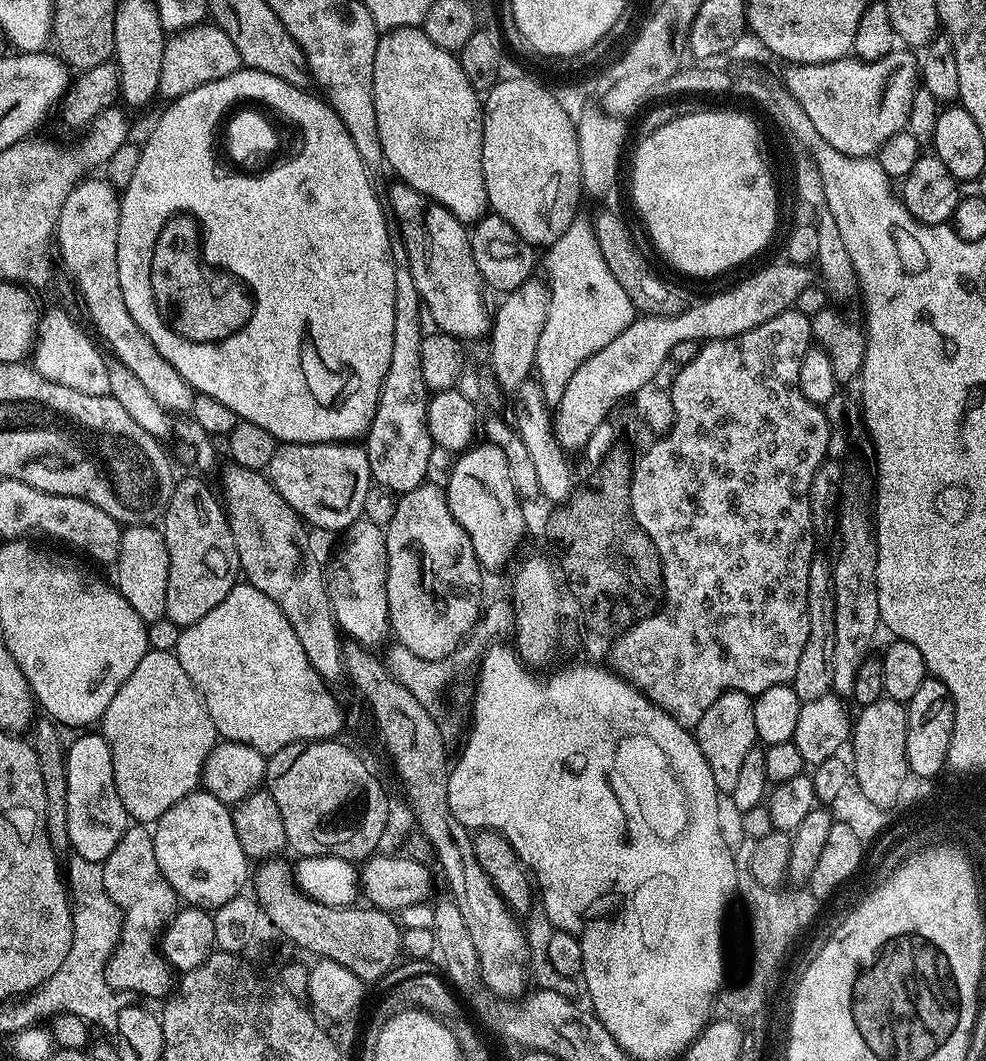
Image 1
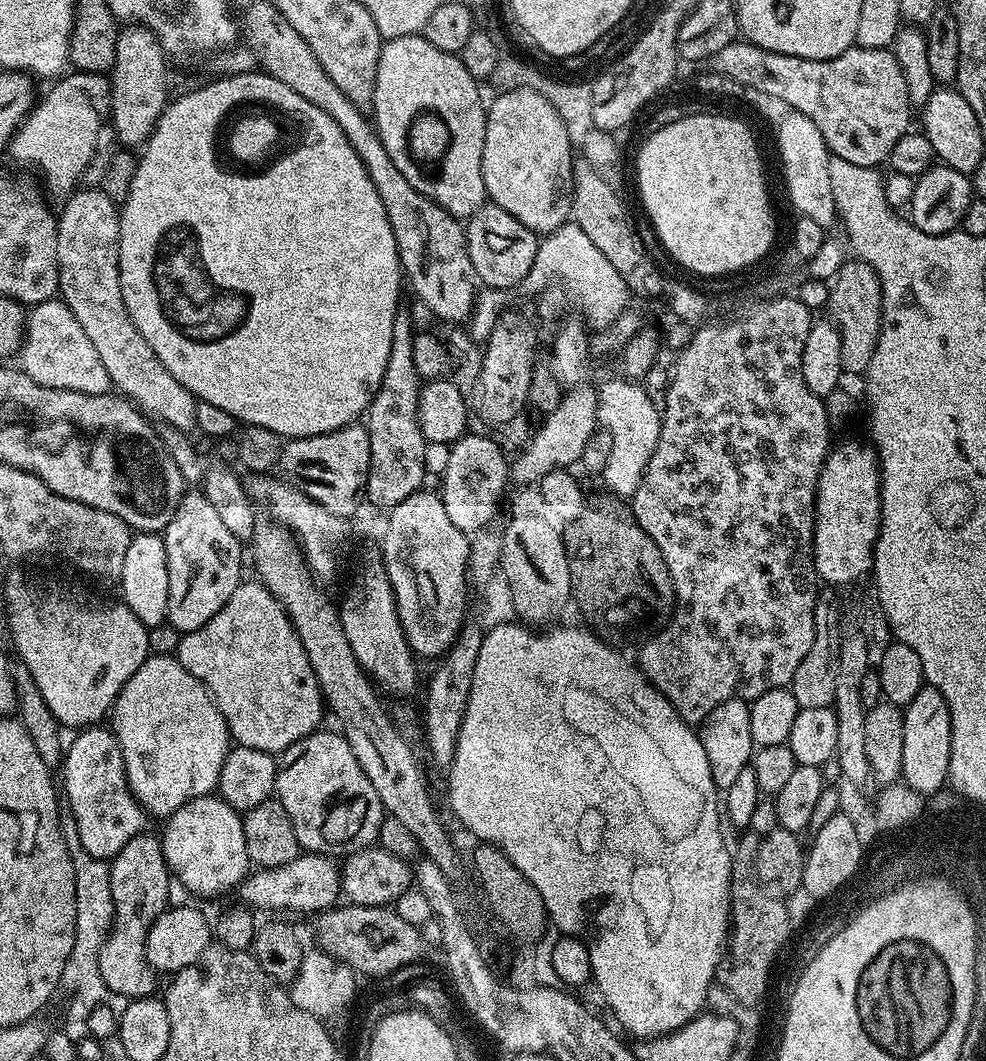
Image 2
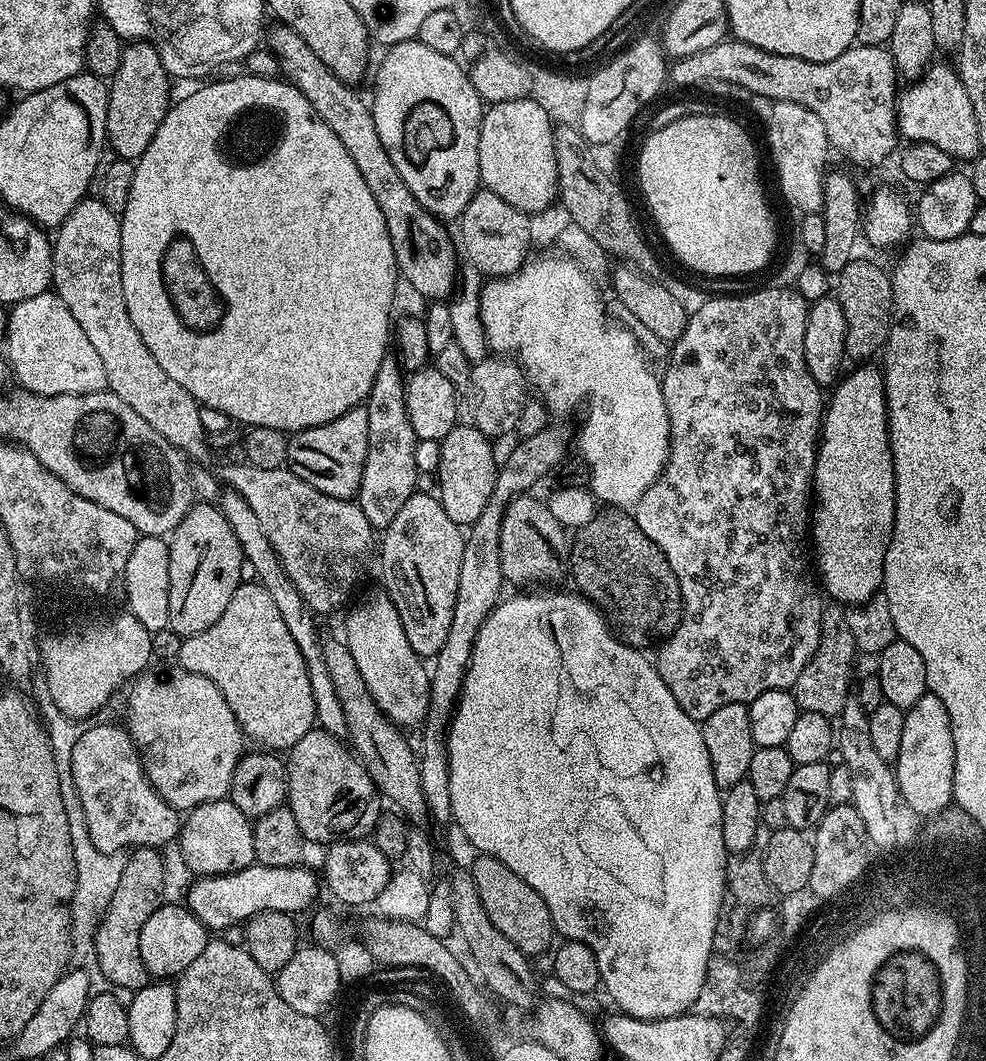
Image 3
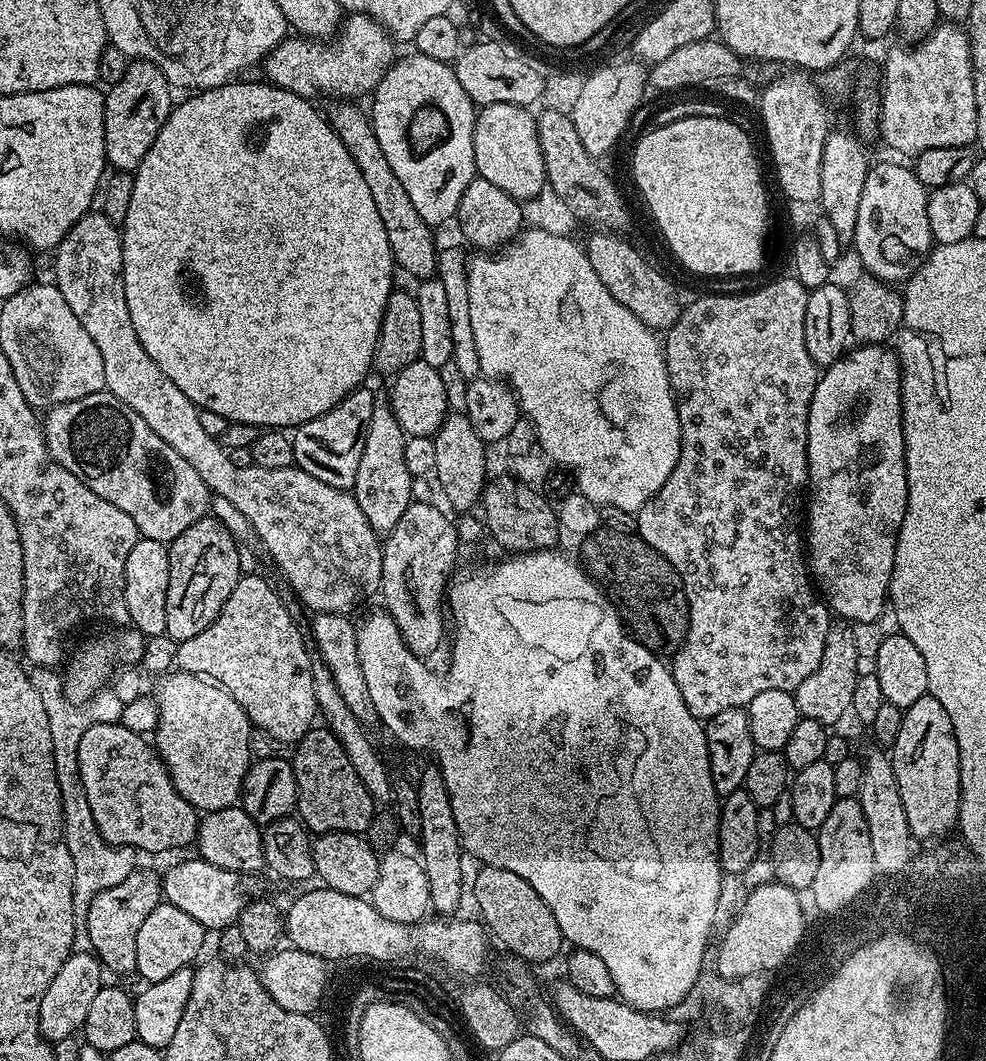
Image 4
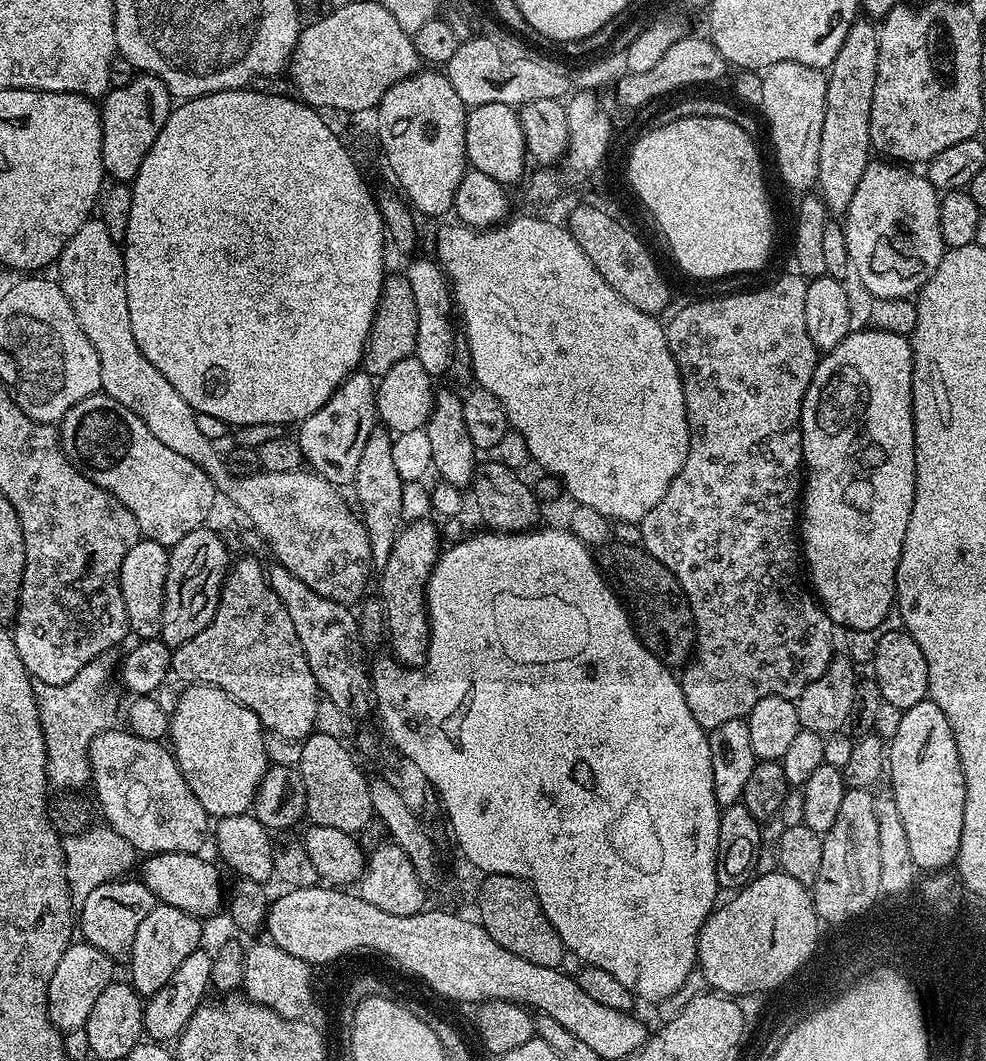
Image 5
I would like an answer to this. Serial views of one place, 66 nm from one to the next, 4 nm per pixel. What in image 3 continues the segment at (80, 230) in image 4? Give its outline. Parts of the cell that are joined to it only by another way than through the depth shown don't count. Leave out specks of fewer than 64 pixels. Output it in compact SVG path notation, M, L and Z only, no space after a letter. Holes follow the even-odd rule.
M85 198L78 206L74 206L71 214L64 219L60 227L55 229L52 246L52 288L57 296L66 302L70 314L78 326L90 338L94 351L102 358L102 367L106 370L107 391L118 394L134 414L139 414L145 422L150 422L166 442L173 444L185 457L200 462L204 455L209 455L210 448L206 443L206 433L202 426L201 405L158 366L154 354L146 350L146 342L142 342L142 334L130 322L130 314L126 310L126 298L122 294L122 234L120 233L120 218L110 211L98 198ZM247 462L225 463L223 467L219 469L219 479L254 510L290 582L294 582L313 613L332 612L344 603L347 605L348 595L355 590L368 555L374 552L374 529L359 503L335 500L330 494L322 494L322 490L314 490L310 482L302 482L287 467L262 470L262 466Z

